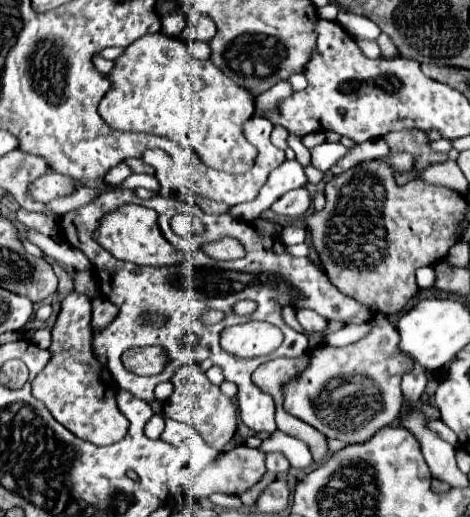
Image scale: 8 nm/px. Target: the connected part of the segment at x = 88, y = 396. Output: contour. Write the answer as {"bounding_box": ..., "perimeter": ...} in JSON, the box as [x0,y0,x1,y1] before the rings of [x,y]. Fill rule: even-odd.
{"bounding_box":[31,292,129,444],"perimeter":[[[71,292],[61,302],[61,310],[51,328],[51,360],[31,382],[33,396],[45,402],[49,412],[67,430],[93,444],[113,444],[127,434],[129,420],[119,412],[115,396],[117,384],[113,382],[107,366],[103,366],[93,350],[91,332],[91,302],[85,294]]]}

